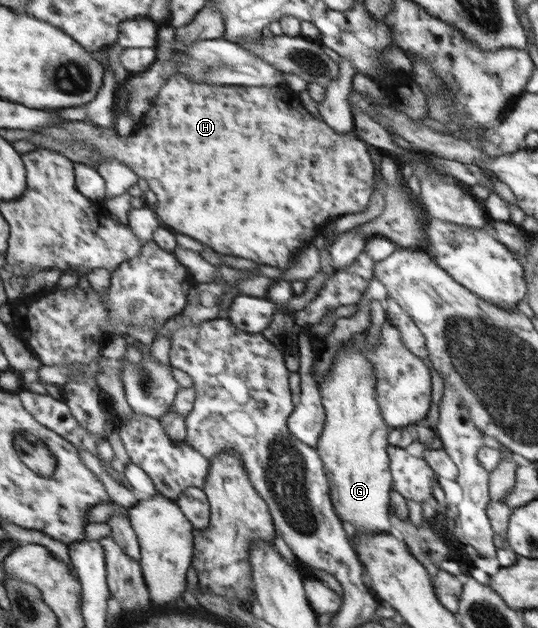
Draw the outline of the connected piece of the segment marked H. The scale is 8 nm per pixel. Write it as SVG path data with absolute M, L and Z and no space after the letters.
M178 74L172 76L164 84L152 111L148 113L148 118L143 119L137 130L128 137L122 137L118 131L111 127L102 129L94 123L88 123L87 120L69 121L62 123L52 129L39 129L38 133L45 135L54 135L55 139L72 142L80 141L95 146L96 150L102 154L104 162L110 158L118 158L126 165L130 166L140 177L144 178L150 185L150 188L157 195L156 211L163 221L164 226L173 229L175 232L189 235L200 241L202 244L210 245L209 249L236 257L244 257L255 261L258 264L268 264L279 268L288 269L292 258L300 253L304 247L310 243L319 244L324 227L332 223L334 217L346 215L346 213L363 212L370 201L372 195L372 179L374 179L374 163L372 157L368 155L368 147L364 141L356 139L354 129L349 133L341 135L333 130L333 127L327 121L322 121L322 117L314 117L300 101L301 97L296 97L299 92L292 87L284 86L241 86L241 85L208 85L188 79L188 76Z

